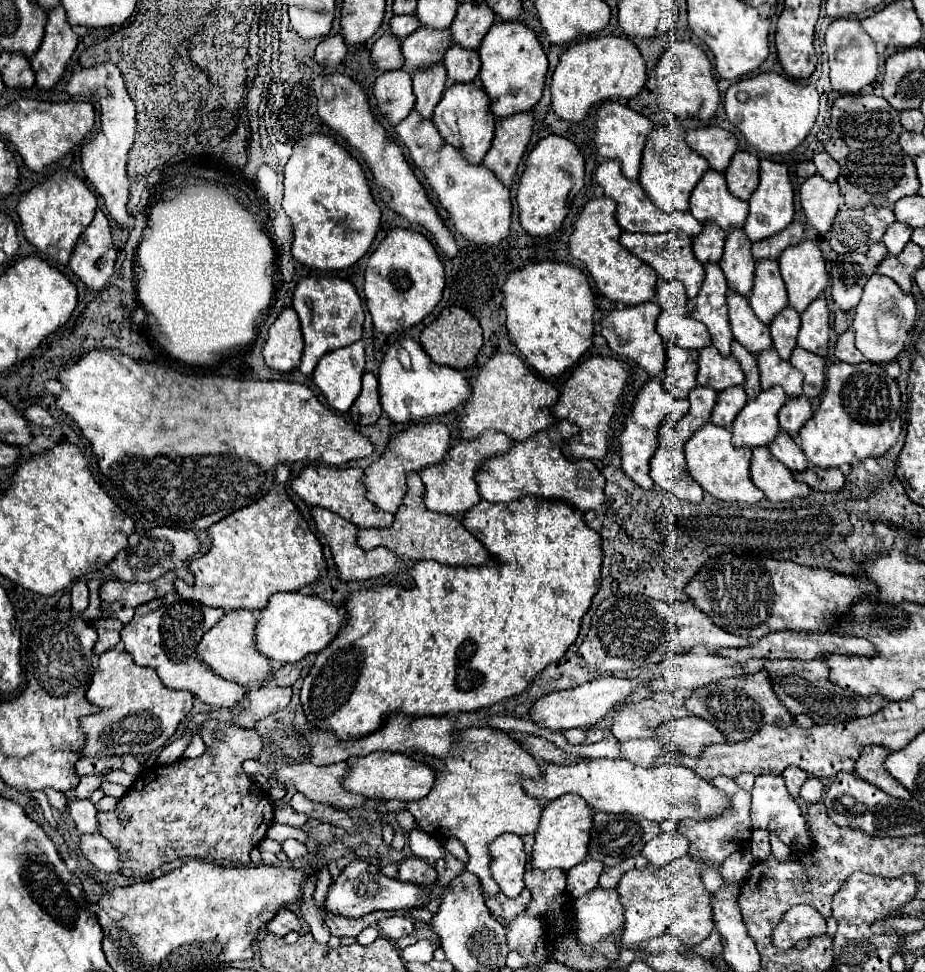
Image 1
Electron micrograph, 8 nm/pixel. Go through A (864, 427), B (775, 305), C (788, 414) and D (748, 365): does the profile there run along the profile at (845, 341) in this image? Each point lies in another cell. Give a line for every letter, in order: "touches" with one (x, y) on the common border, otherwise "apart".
A: touches (849, 362)
B: apart
C: apart
D: apart

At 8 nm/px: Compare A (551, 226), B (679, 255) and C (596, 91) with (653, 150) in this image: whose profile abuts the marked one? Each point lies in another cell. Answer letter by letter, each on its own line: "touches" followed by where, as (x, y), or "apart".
A: apart
B: apart
C: apart

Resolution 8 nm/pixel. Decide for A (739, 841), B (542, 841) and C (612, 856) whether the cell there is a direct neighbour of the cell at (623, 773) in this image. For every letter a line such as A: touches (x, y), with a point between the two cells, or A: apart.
A: touches (712, 815)
B: touches (574, 794)
C: touches (627, 813)

